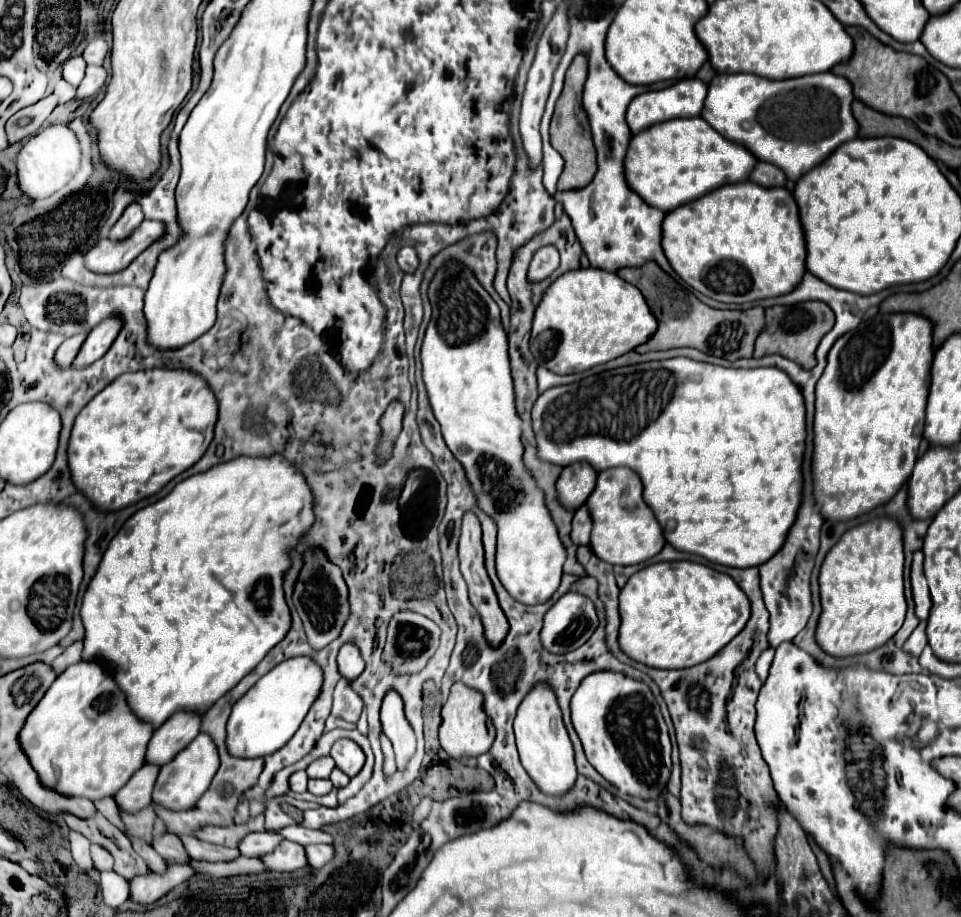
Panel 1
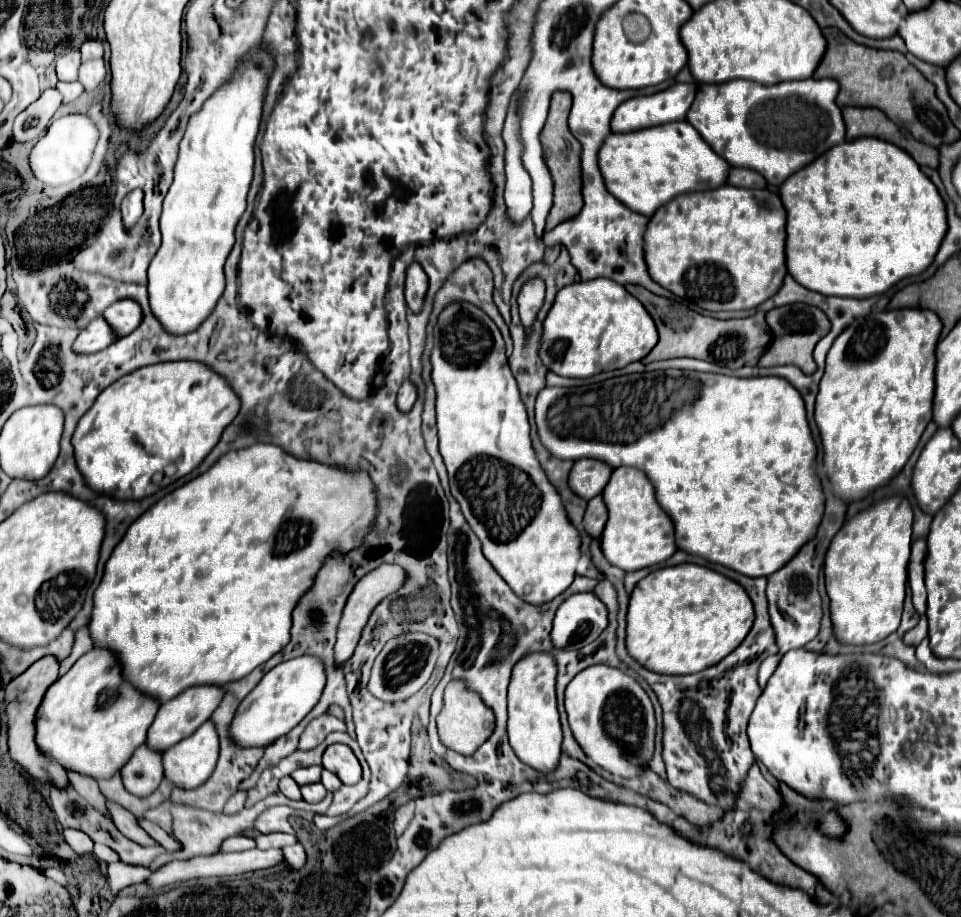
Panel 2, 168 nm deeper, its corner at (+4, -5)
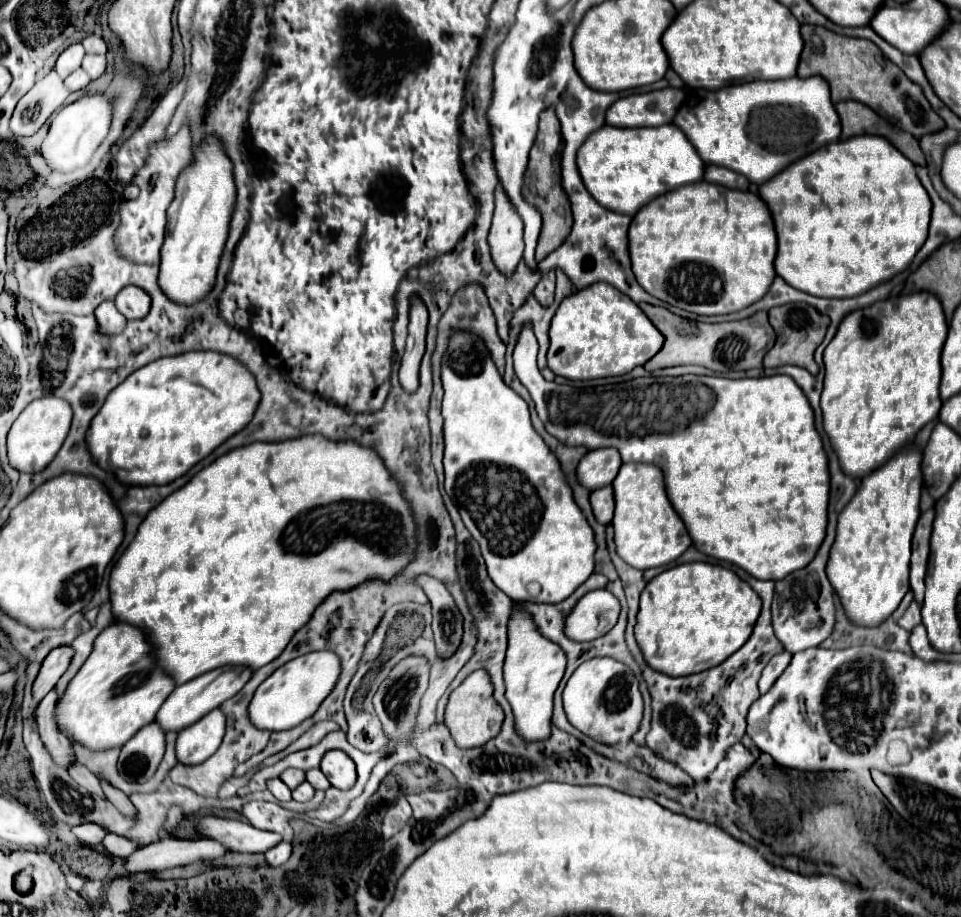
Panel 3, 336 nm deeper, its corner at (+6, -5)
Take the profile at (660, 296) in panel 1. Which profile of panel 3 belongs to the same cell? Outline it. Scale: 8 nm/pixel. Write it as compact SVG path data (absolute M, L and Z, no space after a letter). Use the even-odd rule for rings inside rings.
M640 305L640 309L666 337L666 343L660 349L660 353L656 353L652 361L644 365L644 369L648 371L674 367L674 365L702 365L718 373L754 369L754 367L762 367L762 357L772 349L776 341L776 333L772 325L768 323L766 311L758 311L754 317L748 317L744 321L730 321L730 323L720 323L720 325L706 325L706 323L694 325L688 319L682 319L664 307Z

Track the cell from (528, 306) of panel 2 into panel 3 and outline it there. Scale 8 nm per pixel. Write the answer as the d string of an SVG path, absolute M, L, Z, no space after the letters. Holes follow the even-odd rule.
M526 325L514 349L514 369L522 385L530 391L546 431L570 447L584 445L590 451L616 447L624 463L658 465L666 477L668 499L686 523L698 551L730 561L750 575L770 581L780 581L814 559L828 525L828 455L814 427L814 411L792 377L640 377L614 387L576 389L548 383L536 367L536 353L536 337L532 327Z

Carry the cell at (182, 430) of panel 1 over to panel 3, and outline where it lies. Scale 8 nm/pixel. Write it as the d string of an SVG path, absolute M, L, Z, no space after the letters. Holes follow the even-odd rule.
M188 351L152 361L118 385L106 399L106 405L102 405L98 417L94 417L90 433L86 433L86 443L90 445L90 453L94 453L94 461L110 469L118 481L126 485L166 485L242 431L254 417L258 403L260 391L254 375L238 359L216 351Z

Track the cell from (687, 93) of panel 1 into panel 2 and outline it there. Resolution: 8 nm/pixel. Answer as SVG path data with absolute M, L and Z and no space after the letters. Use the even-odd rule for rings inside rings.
M676 83L656 95L634 97L630 101L624 101L612 115L612 131L626 133L670 121L682 121L686 119L694 95L696 85Z

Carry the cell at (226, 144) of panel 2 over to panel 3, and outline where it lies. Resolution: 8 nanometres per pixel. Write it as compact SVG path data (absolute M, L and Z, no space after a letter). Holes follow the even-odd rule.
M206 139L196 149L192 165L178 177L176 197L168 207L168 227L162 245L158 283L162 291L180 305L194 305L194 301L200 301L212 289L228 237L234 201L236 185L230 159L224 155L222 145L218 145L218 139Z

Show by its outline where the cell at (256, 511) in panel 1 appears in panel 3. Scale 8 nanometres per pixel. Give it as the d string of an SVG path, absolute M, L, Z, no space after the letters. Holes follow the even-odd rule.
M318 433L286 439L280 443L250 443L222 455L220 459L204 467L182 489L168 495L158 507L154 507L148 513L134 541L122 553L122 557L112 569L110 575L112 613L116 619L128 621L144 629L148 641L154 645L160 667L166 669L166 673L172 675L178 685L222 665L246 665L258 669L274 661L284 651L292 635L310 621L316 607L328 595L332 595L334 591L350 591L374 579L382 579L384 583L392 581L402 569L406 569L408 563L414 561L416 545L418 545L418 537L416 537L414 511L402 493L402 485L392 477L392 473L386 469L384 461L374 449L362 447L352 439L328 441L324 435Z

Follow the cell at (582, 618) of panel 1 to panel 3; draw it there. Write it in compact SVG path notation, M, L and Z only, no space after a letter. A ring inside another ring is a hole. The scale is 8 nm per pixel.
M608 589L586 593L570 617L566 619L564 633L572 641L592 641L606 635L618 621L620 601Z

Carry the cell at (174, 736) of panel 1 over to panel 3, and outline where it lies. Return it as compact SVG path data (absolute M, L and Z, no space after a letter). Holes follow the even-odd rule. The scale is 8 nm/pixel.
M226 665L226 667L218 667L214 671L208 671L208 673L196 677L184 685L178 685L170 693L170 697L164 701L164 705L160 707L156 721L162 725L164 731L180 731L192 723L196 723L198 719L202 719L212 709L220 707L226 699L234 697L246 685L246 681L250 681L252 673L254 671L244 667L244 665Z

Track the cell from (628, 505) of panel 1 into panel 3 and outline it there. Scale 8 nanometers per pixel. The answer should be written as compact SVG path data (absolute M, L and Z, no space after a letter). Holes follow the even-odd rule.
M626 463L612 483L616 495L616 513L612 519L618 555L636 569L650 569L678 559L692 539L684 521L674 511L664 485L664 473L650 463Z

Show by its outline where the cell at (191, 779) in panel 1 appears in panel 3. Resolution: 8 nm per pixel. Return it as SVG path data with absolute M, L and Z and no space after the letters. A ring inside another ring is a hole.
M214 709L198 723L184 727L178 733L178 741L176 741L178 761L190 765L198 765L206 761L220 747L224 729L226 729L226 717L222 709Z

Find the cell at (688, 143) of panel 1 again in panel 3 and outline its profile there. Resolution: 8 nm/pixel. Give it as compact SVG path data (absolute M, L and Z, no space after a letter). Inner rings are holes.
M672 123L656 129L618 129L604 125L576 153L578 173L588 193L606 209L634 215L654 197L686 183L702 181L704 161L694 153L686 135Z

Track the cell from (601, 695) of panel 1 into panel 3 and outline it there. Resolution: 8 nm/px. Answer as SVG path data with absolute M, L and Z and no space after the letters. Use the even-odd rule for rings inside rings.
M596 657L582 663L572 673L564 689L564 711L568 721L584 735L608 745L618 745L624 739L632 739L640 727L642 709L642 695L632 669L612 657Z

